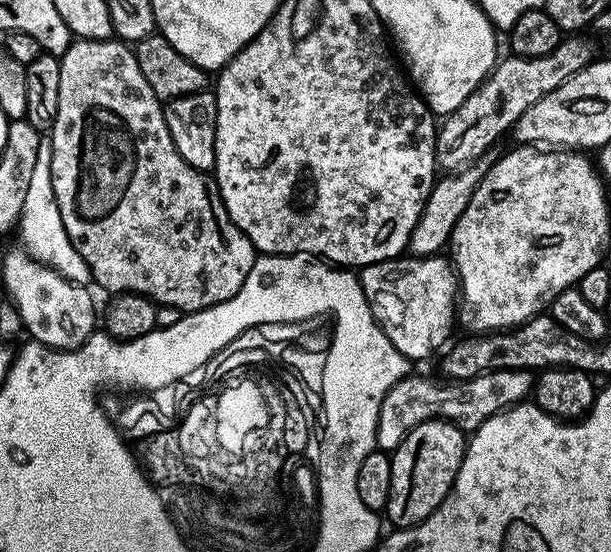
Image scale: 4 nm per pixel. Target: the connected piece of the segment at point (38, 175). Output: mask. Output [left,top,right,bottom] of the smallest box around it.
[17,139,92,286]

